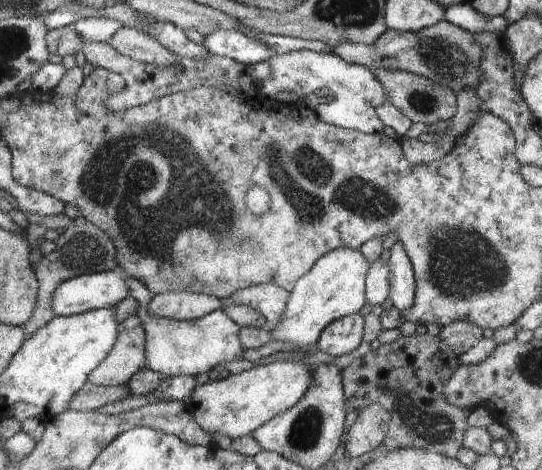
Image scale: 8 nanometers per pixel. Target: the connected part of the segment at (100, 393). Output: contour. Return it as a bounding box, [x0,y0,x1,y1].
[72,382,131,413]

